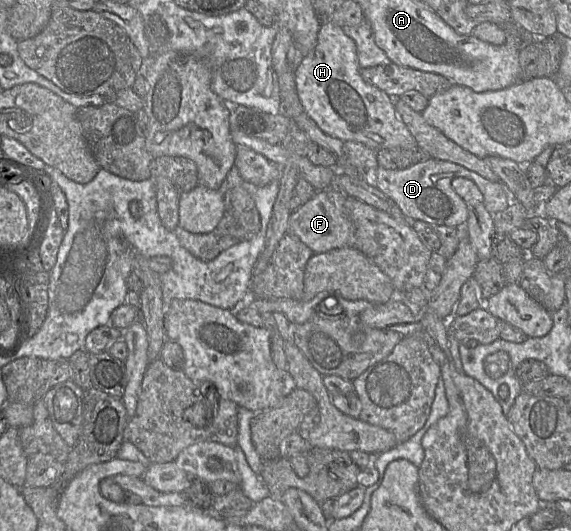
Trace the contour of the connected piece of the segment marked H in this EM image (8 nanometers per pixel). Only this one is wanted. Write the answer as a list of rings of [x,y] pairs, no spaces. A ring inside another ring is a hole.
[[[331,20],[321,22],[317,44],[294,70],[294,79],[306,114],[331,137],[343,142],[359,142],[375,151],[418,147],[415,138],[397,115],[393,98],[362,79],[355,42]]]

